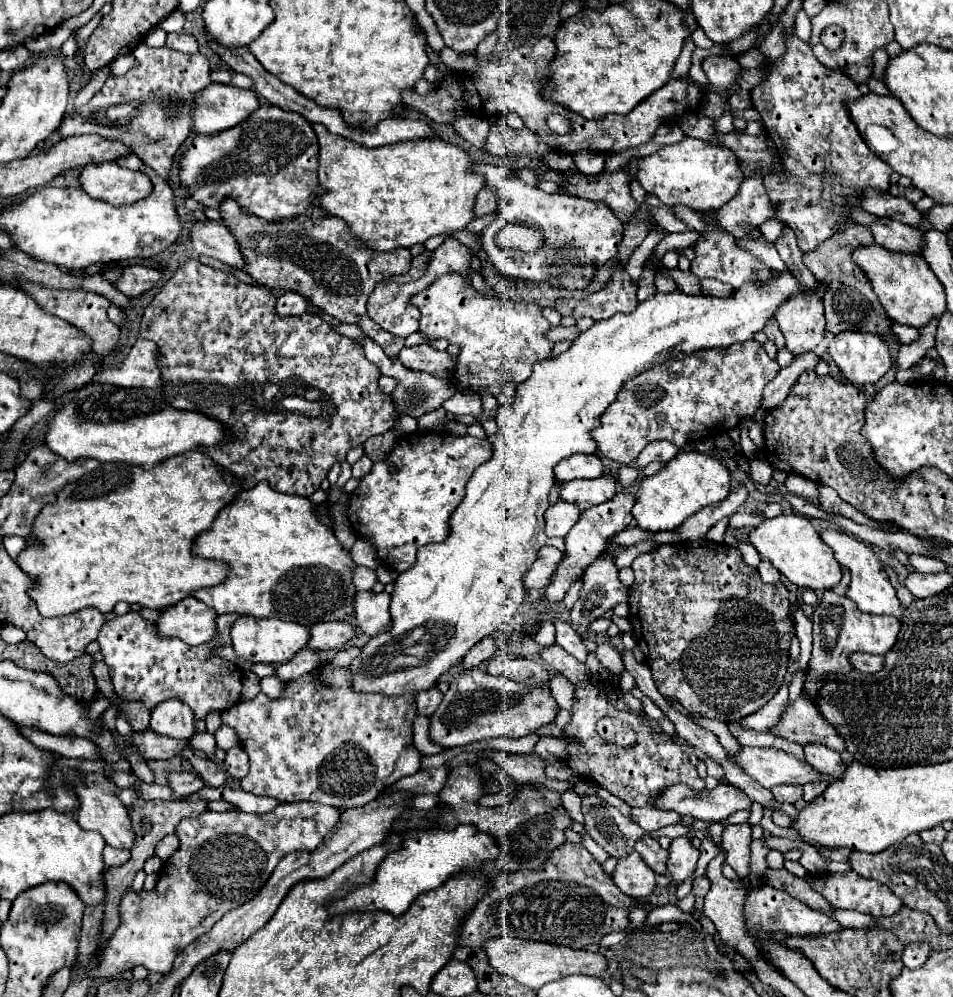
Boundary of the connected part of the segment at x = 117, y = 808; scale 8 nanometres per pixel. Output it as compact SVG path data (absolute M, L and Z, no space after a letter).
M88 774L86 786L74 788L76 794L78 794L78 798L80 798L80 810L78 810L78 818L76 820L78 820L80 828L100 832L104 836L104 840L106 840L108 846L120 848L120 850L132 850L136 834L132 830L128 810L124 808L124 804L120 802L118 796L110 794L110 790L114 790L114 788L116 788L116 784L110 782L104 774Z

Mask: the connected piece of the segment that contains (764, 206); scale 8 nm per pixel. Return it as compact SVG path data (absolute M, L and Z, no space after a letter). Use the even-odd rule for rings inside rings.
M754 168L752 170L752 176L744 180L744 184L740 186L740 194L736 194L736 198L732 198L732 202L728 202L728 206L722 206L720 210L716 210L714 214L706 214L706 212L694 212L690 210L690 206L674 206L672 208L672 214L682 220L686 226L690 226L692 230L696 230L698 234L704 234L708 228L714 228L714 230L722 230L722 232L728 232L736 238L746 238L748 230L752 230L752 226L758 226L760 222L768 220L768 218L774 218L774 210L772 210L772 204L768 202L768 196L766 196L766 190L762 186L762 176L760 174L762 170L760 168Z

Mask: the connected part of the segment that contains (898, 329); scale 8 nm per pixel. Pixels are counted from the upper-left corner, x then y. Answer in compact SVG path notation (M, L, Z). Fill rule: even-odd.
M892 322L892 332L900 338L902 344L912 344L912 342L916 342L920 338L920 332L916 328L902 326L902 324L894 324L894 322Z

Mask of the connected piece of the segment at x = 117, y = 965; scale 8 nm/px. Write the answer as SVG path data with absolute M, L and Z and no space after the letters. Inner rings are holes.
M316 802L280 804L268 814L246 812L204 812L198 818L184 818L176 826L180 848L164 862L152 892L130 892L122 898L122 924L104 944L98 942L102 926L102 906L84 910L78 962L88 960L100 950L100 966L92 976L112 978L142 964L148 972L168 974L182 950L206 934L226 912L252 900L266 884L276 864L294 850L314 852L324 836L338 824L340 812Z

